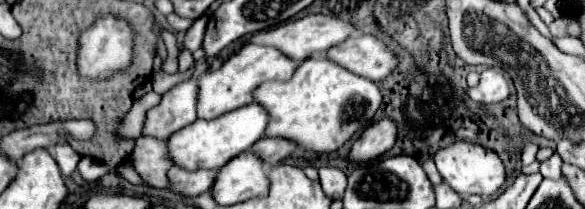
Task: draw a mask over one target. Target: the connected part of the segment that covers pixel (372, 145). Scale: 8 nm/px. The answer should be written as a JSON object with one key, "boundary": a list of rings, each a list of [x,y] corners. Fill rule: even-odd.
{"boundary":[[[380,119],[372,123],[364,133],[354,141],[348,159],[352,163],[366,163],[384,155],[396,141],[396,123],[390,119]]]}

